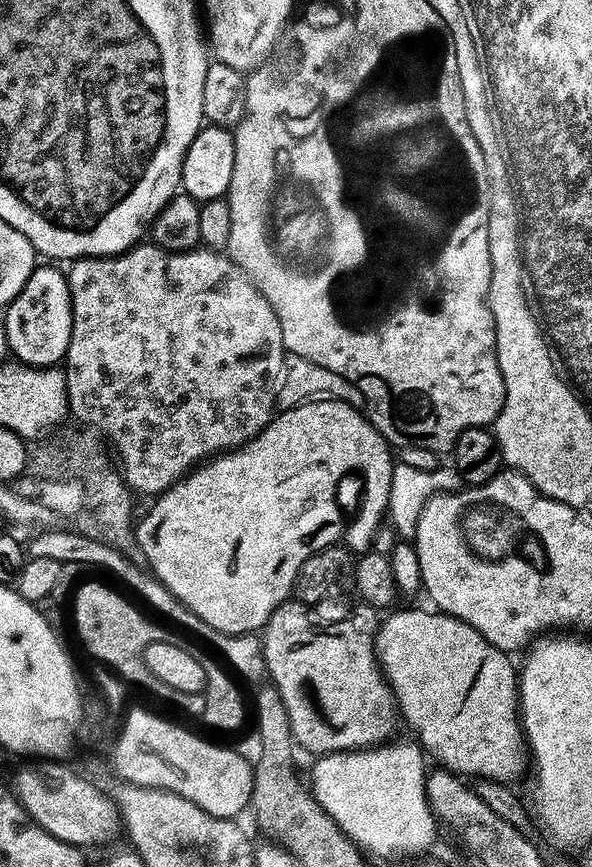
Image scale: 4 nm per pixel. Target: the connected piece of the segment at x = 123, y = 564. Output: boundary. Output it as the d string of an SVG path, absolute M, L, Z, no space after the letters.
M48 528L39 532L38 536L34 537L31 542L27 543L26 552L30 558L53 558L65 566L71 564L98 564L108 568L114 572L120 579L124 580L130 587L134 588L144 599L148 600L158 611L170 616L172 619L184 624L188 628L193 628L198 635L204 640L209 640L215 651L233 669L237 668L242 675L248 680L264 680L266 676L266 669L264 666L264 645L261 637L256 634L245 634L243 636L227 636L218 630L214 630L210 626L206 626L206 622L202 622L192 612L188 611L184 605L177 600L176 596L164 584L161 584L151 573L145 569L140 570L132 561L128 560L125 553L119 549L113 548L103 541L84 536L78 532L66 532L64 530L54 530L55 528Z

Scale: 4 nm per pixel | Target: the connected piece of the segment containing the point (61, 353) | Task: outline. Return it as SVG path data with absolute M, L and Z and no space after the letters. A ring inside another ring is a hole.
M44 262L26 278L26 286L3 309L9 353L30 368L54 368L67 357L72 329L72 299L67 275Z

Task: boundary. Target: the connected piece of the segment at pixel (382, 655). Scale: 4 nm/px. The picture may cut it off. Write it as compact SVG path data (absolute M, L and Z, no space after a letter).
M404 608L401 612L389 611L388 617L379 621L376 630L376 659L380 662L380 668L384 671L384 676L391 686L392 692L396 695L399 715L406 723L412 727L415 739L418 741L421 749L429 757L432 756L437 761L439 767L448 769L449 772L456 773L461 778L477 778L496 780L498 783L511 785L512 780L516 780L527 769L530 764L530 756L526 751L526 741L524 738L524 729L520 722L520 694L518 691L518 668L512 665L513 657L509 653L498 650L490 642L486 642L486 638L482 638L482 634L478 634L478 630L474 630L474 626L470 626L466 622L462 622L458 618L448 616L445 612L439 610L431 610L432 612L423 612L420 608Z

